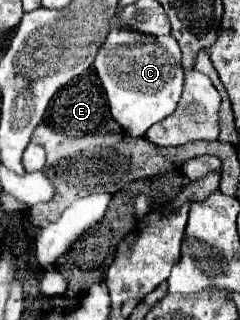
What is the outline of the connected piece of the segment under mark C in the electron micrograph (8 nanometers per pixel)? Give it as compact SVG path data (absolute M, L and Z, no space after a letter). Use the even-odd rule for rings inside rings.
M115 22L93 66L107 92L113 118L135 138L145 136L153 124L171 116L183 94L181 50L171 36L153 38L139 32L125 32L125 28Z

